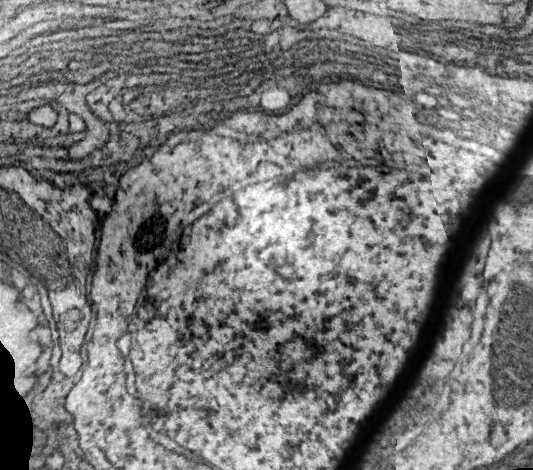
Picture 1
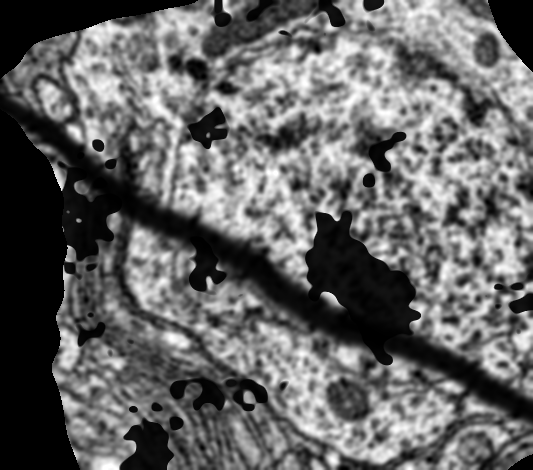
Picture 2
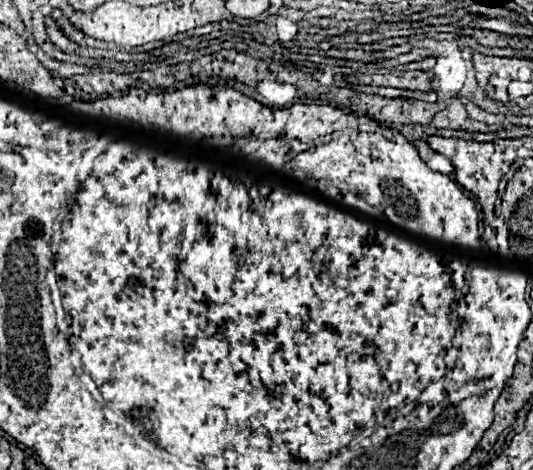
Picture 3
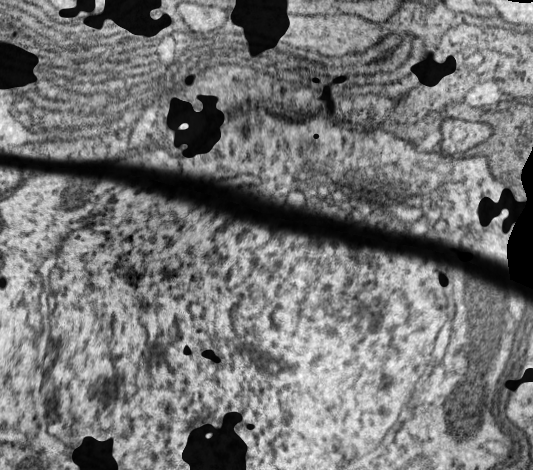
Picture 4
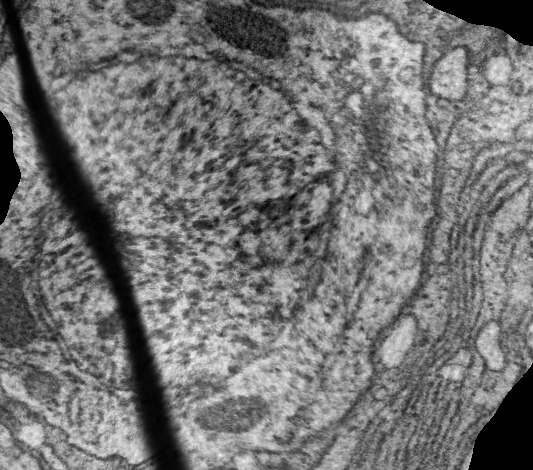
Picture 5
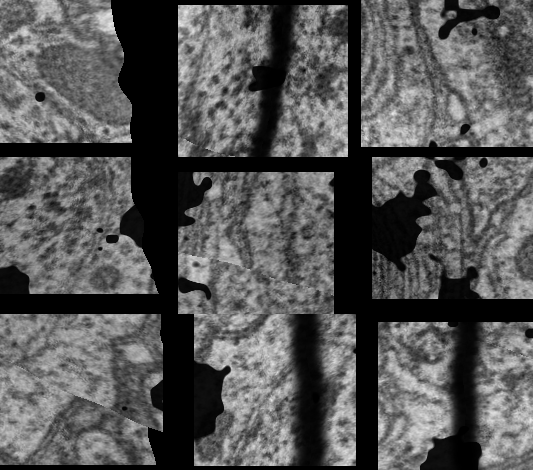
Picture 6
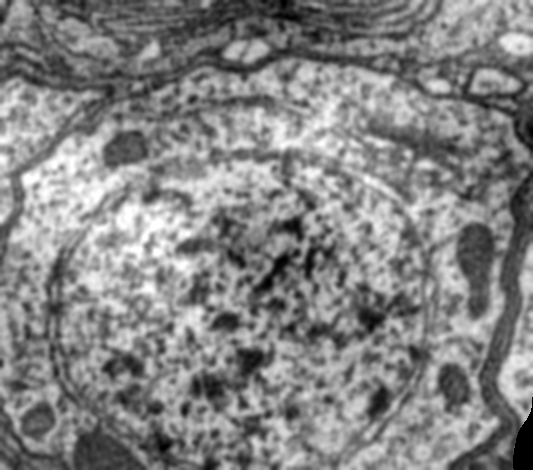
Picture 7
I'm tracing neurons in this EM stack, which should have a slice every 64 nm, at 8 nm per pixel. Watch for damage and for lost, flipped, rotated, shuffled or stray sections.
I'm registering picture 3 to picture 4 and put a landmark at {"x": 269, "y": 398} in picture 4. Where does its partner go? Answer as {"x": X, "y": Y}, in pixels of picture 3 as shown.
{"x": 217, "y": 364}

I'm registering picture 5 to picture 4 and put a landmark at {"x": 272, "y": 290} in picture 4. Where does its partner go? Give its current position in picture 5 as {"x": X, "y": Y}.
{"x": 178, "y": 221}

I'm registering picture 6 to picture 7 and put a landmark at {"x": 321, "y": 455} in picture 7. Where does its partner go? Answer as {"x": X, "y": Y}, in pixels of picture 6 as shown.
{"x": 52, "y": 286}

